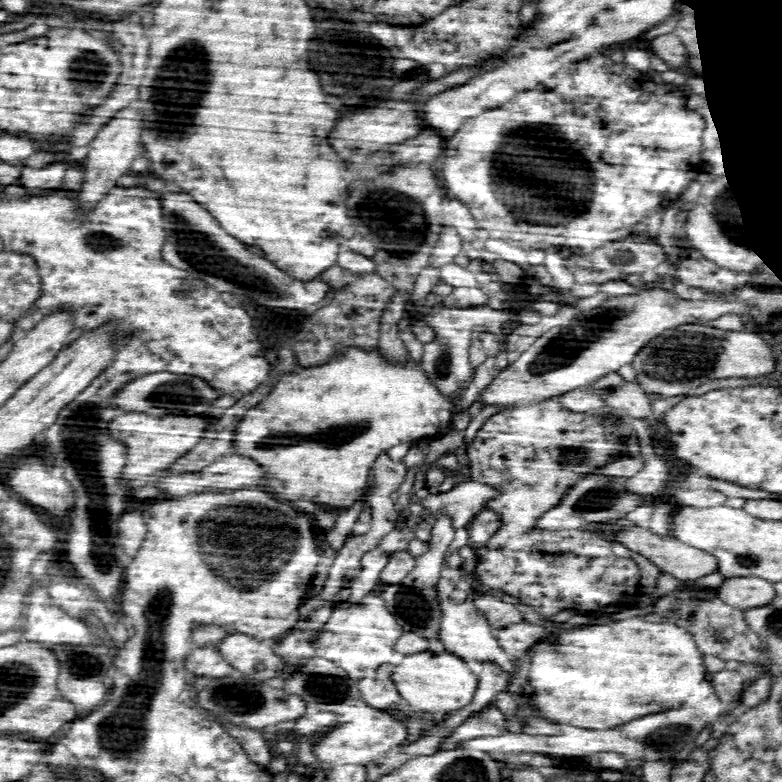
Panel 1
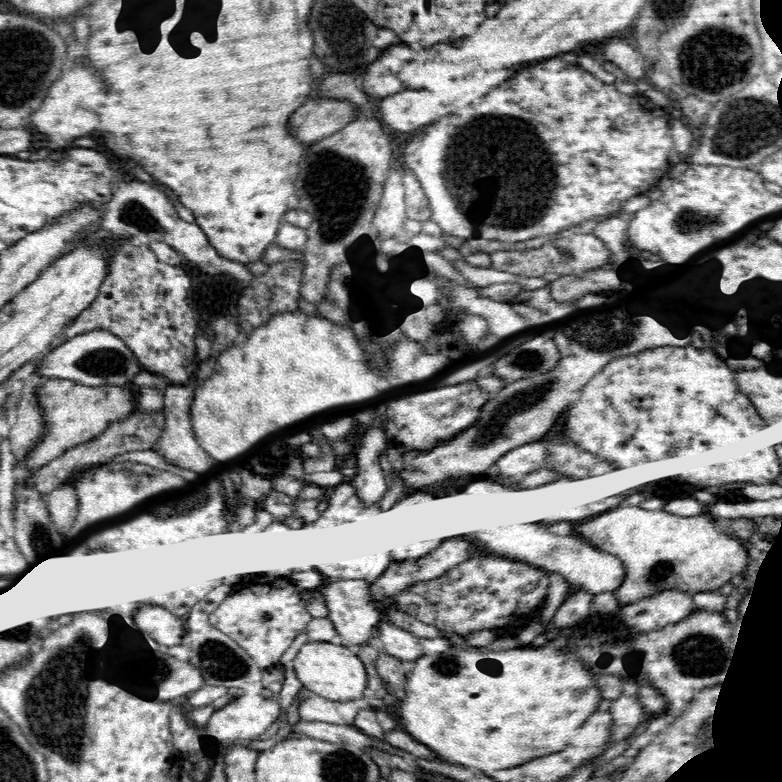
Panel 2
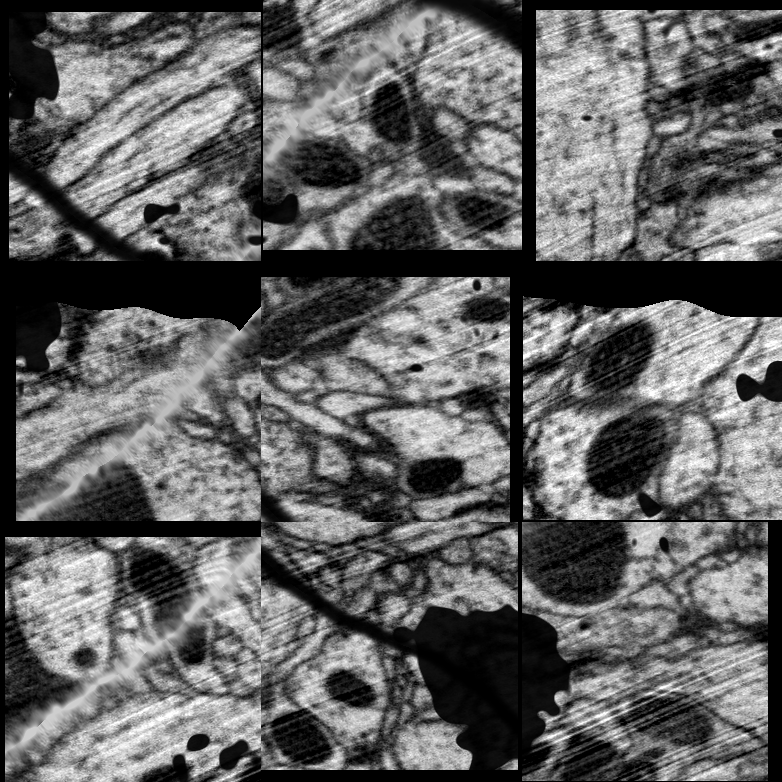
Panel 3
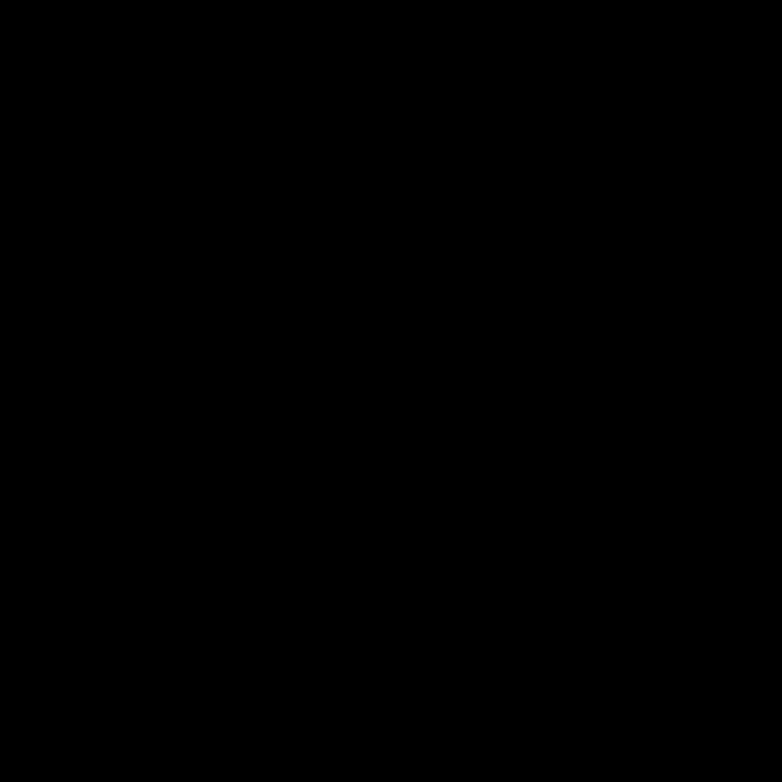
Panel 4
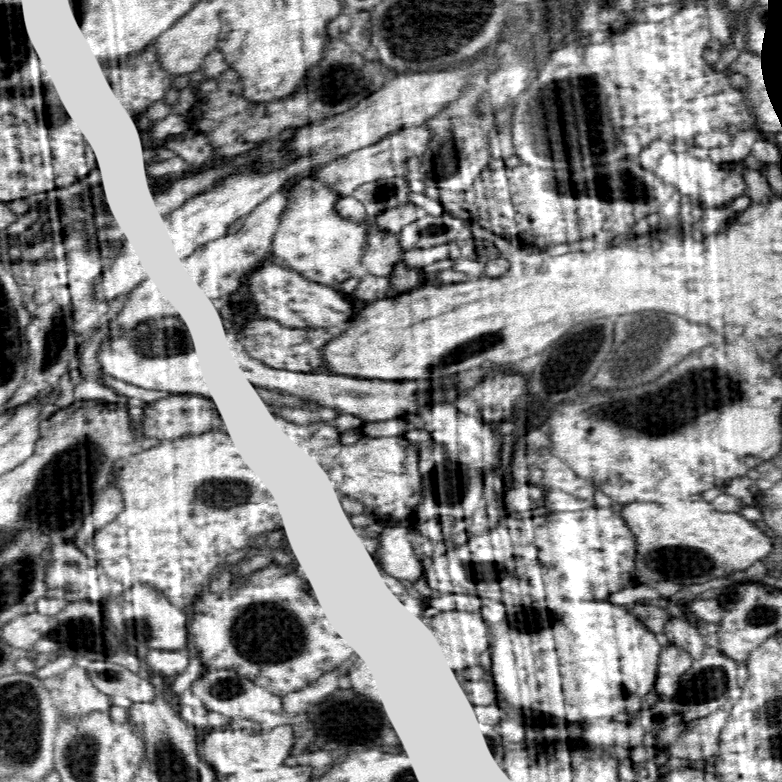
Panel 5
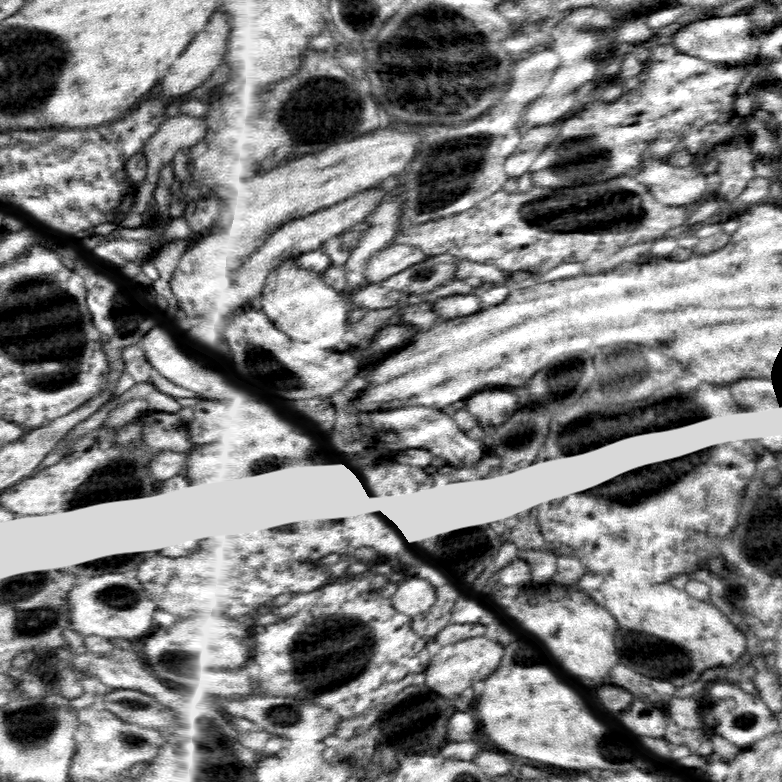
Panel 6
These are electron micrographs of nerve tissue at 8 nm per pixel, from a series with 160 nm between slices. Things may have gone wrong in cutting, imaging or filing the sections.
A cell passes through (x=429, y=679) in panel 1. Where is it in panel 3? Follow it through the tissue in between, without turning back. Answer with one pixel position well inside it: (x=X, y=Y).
(x=440, y=754)

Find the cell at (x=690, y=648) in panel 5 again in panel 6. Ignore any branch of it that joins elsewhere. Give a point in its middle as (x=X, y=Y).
(x=644, y=719)

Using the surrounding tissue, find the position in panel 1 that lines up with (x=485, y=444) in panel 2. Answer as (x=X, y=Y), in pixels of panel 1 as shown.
(x=562, y=464)

